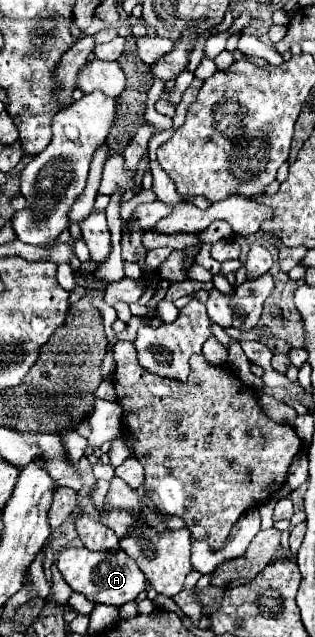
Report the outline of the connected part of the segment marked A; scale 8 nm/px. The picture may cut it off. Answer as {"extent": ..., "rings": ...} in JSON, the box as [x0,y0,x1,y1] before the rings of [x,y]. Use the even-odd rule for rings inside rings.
{"extent":[57,546,145,606],"rings":[[[83,546],[81,548],[65,548],[57,558],[57,568],[63,574],[65,582],[75,590],[87,596],[91,602],[103,602],[113,606],[123,606],[125,602],[133,600],[139,592],[145,590],[145,576],[137,568],[137,564],[125,554],[125,552],[113,552],[113,554],[101,554],[101,552],[89,552]]]}

